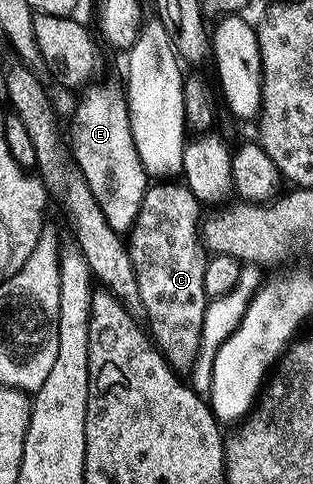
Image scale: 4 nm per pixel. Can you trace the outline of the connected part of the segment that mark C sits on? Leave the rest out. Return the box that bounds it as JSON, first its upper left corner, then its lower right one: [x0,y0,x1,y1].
[128,182,208,374]

